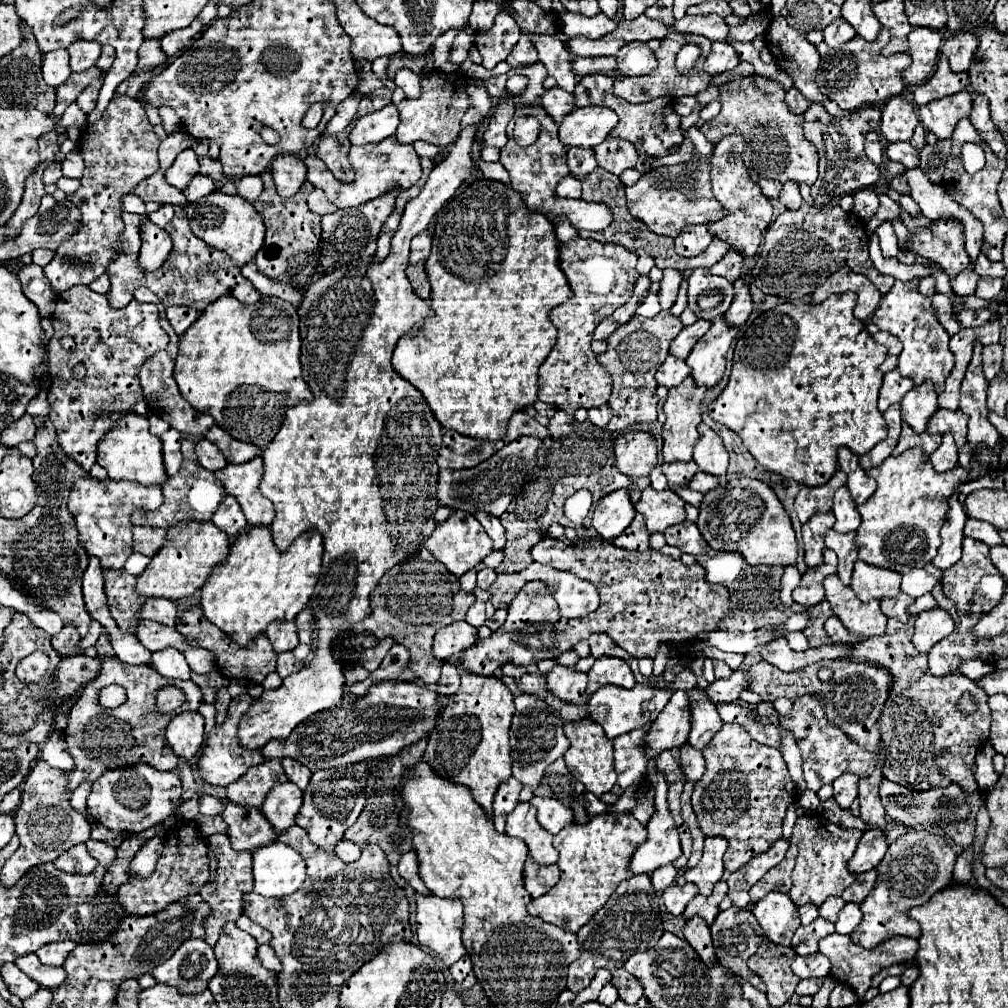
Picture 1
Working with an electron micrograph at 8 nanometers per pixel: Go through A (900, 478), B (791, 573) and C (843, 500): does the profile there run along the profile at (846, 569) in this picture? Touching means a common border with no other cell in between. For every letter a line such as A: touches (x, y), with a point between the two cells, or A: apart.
A: touches (855, 546)
B: apart
C: touches (842, 533)

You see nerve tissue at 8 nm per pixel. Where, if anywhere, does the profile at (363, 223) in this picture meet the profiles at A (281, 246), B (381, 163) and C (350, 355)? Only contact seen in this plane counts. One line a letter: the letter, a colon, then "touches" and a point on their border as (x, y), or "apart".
A: touches (319, 248)
B: touches (371, 199)
C: touches (329, 272)

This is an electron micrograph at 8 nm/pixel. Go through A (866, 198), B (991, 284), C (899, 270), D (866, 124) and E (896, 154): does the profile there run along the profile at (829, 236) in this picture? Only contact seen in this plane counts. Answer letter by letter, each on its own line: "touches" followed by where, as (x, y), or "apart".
A: touches (858, 215)
B: apart
C: touches (874, 263)
D: touches (822, 206)
E: apart

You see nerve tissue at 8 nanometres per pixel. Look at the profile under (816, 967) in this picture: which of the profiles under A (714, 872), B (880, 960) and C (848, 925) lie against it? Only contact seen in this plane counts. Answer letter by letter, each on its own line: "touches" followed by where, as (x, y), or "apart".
A: apart
B: touches (826, 958)
C: apart

